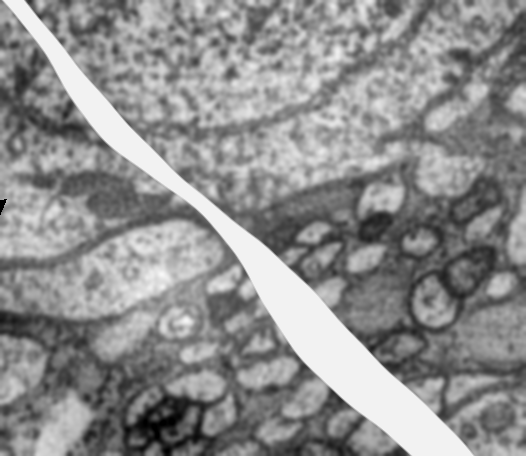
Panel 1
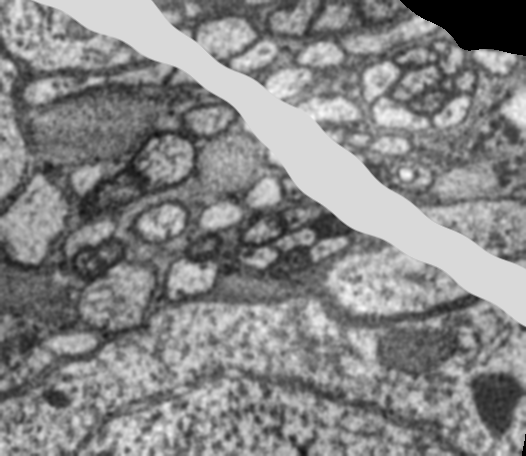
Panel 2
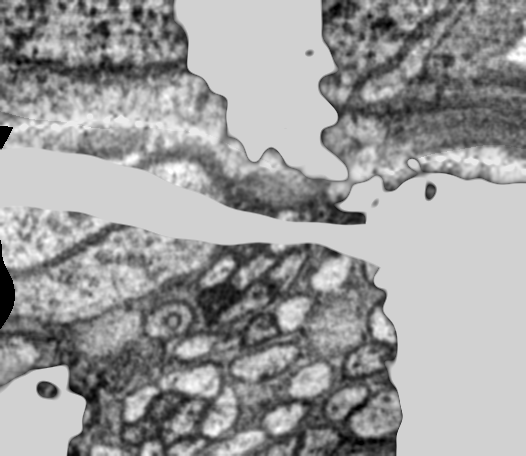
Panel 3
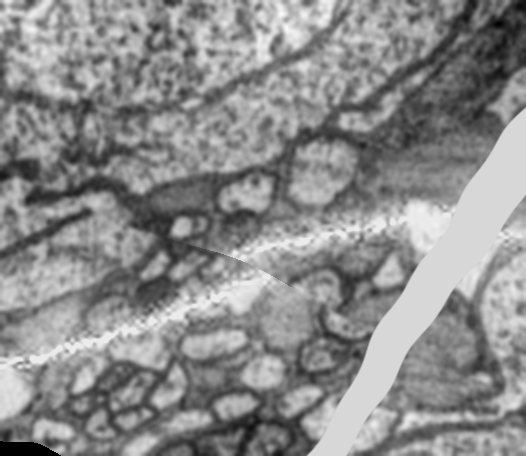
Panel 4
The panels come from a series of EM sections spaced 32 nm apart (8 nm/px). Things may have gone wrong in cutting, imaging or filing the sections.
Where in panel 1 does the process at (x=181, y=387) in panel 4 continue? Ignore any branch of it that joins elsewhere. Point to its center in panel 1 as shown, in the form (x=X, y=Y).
(x=215, y=419)

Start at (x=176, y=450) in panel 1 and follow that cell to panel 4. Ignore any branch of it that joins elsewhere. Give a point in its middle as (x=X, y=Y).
(x=126, y=422)

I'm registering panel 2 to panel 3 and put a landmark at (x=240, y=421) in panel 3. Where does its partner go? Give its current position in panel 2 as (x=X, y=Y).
(x=358, y=66)

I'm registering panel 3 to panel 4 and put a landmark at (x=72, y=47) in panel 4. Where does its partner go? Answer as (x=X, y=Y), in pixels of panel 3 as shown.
(x=95, y=12)

